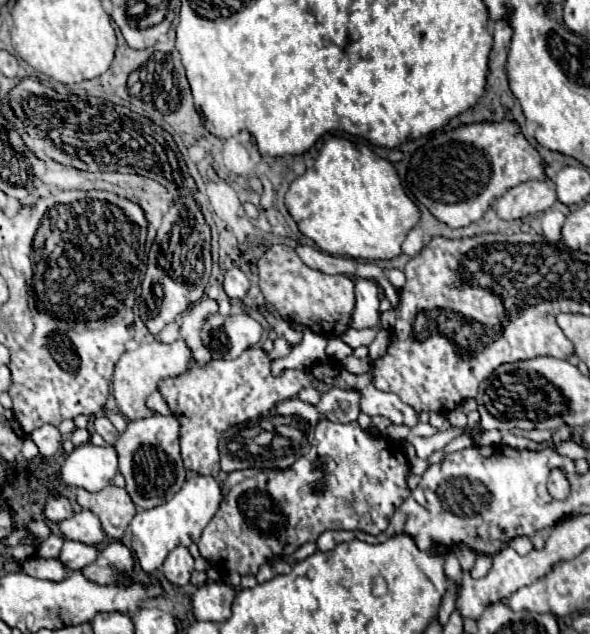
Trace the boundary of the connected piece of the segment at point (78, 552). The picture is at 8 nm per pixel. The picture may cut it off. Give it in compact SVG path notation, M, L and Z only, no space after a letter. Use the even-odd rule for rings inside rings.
M65 540L63 550L59 554L59 560L73 572L73 570L81 570L87 564L95 562L99 550L97 546L89 546L83 542L75 542L75 540Z

